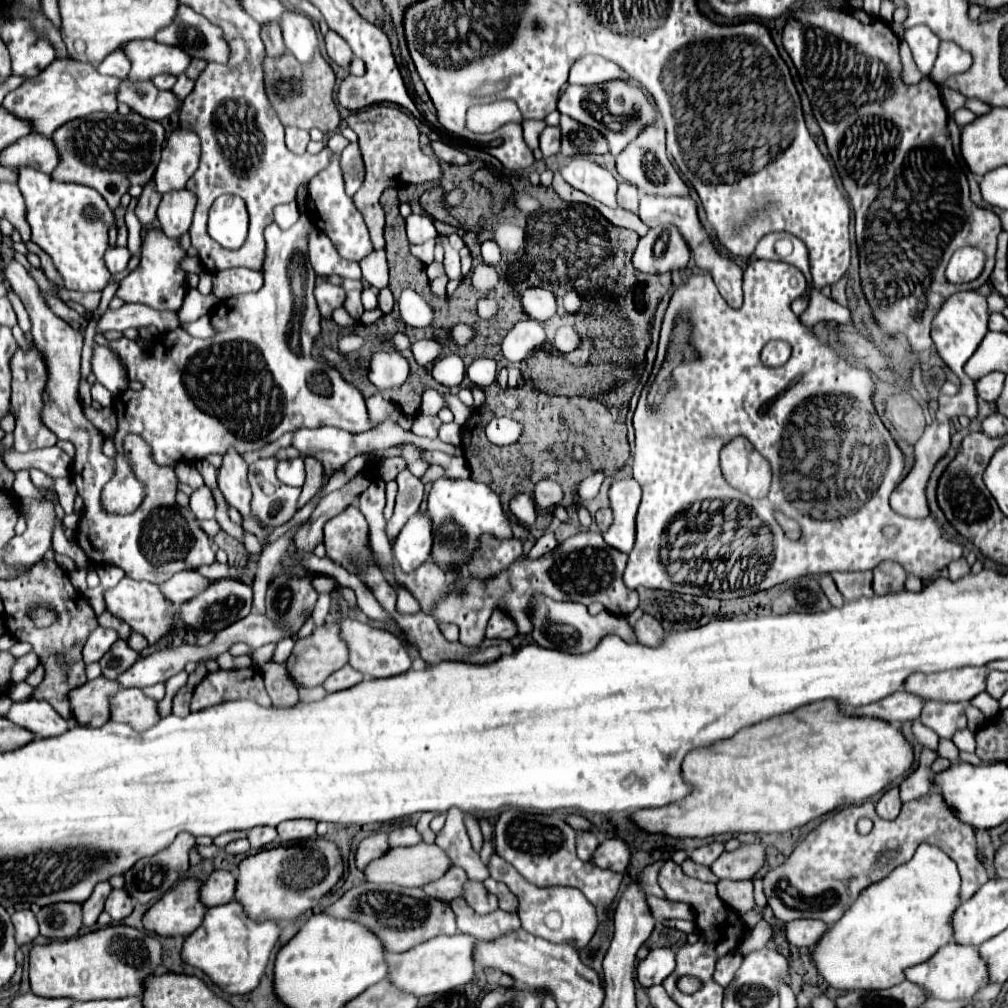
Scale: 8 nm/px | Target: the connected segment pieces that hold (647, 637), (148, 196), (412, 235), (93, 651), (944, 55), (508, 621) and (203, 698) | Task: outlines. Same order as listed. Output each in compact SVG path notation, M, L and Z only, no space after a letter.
M645 614L633 628L635 628L635 632L637 632L639 642L645 644L645 646L659 646L659 644L665 640L665 636L667 636L667 632L663 630L661 622L655 620L655 618L649 616L649 614Z
M151 180L151 182L147 182L143 186L143 194L139 196L139 204L137 204L137 210L135 210L135 214L141 220L141 224L145 224L145 226L153 224L159 202L161 202L161 194L155 190L155 184Z
M409 214L405 218L405 228L408 241L412 244L423 244L425 240L437 236L433 218L429 218L427 214Z
M97 626L97 628L89 634L87 644L83 646L83 662L85 662L85 664L99 662L101 656L109 650L109 646L111 646L115 640L119 640L119 636L115 634L115 630Z
M941 42L939 56L935 60L935 66L933 66L933 72L929 78L933 82L941 82L941 80L949 78L951 74L969 70L969 66L971 66L971 54L961 50L955 42Z
M495 608L491 618L489 618L489 626L487 626L487 638L515 638L517 626L513 622L513 618L503 610L503 608Z
M257 668L209 672L193 692L191 712L205 710L229 700L255 700L261 706L271 706L261 672Z

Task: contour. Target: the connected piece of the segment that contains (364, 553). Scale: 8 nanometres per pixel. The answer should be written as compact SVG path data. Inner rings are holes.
M349 506L349 508L343 510L339 516L335 516L333 520L327 522L323 542L325 542L327 558L333 560L335 564L343 566L349 574L357 576L359 580L363 580L363 574L365 574L365 570L367 570L369 564L375 564L381 572L385 572L385 568L379 566L375 552L371 550L371 542L369 542L369 526L367 526L367 520L363 518L363 514L359 512L357 506Z

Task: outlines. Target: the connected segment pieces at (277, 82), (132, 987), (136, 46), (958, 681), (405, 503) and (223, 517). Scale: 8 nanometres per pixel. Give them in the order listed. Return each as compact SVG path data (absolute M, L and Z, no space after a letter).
M285 52L279 58L265 56L263 72L265 72L265 94L283 126L297 126L303 130L319 128L321 132L337 132L341 124L341 114L333 100L335 72L319 52L307 64L299 62L291 52Z
M113 924L49 944L33 944L29 952L29 982L31 992L43 998L73 998L73 1000L103 1000L141 996L141 980L161 964L161 944L145 930L135 930L125 924Z
M131 40L123 46L131 62L131 80L149 80L157 74L179 76L189 66L189 54L183 54L177 46L159 44L155 40Z
M959 668L939 674L915 672L903 684L905 692L935 702L969 702L985 690L987 668Z
M407 469L401 471L395 480L398 484L397 502L393 518L387 522L389 538L397 536L405 522L419 510L425 492L424 484Z
M217 487L214 491L212 491L213 497L216 501L216 513L215 518L219 523L220 527L230 536L236 538L239 542L243 542L244 537L244 529L241 525L234 523L230 520L227 514L227 506L226 501L222 492Z

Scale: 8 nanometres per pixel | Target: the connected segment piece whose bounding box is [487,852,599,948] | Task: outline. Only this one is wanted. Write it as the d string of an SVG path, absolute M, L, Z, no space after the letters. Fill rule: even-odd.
M495 852L491 854L487 868L489 868L493 880L507 884L507 888L519 898L517 914L521 918L521 927L529 934L535 934L539 938L545 938L545 940L557 942L557 944L567 944L567 942L575 940L577 948L585 948L589 944L589 940L593 938L593 934L597 932L597 926L599 926L597 908L591 902L587 902L587 898L579 890L565 888L565 886L553 886L553 888L534 886L531 882L523 880L519 876L519 872L509 862L499 858Z

